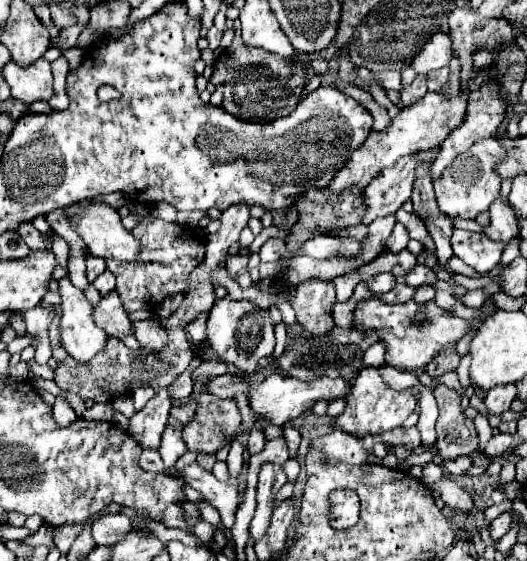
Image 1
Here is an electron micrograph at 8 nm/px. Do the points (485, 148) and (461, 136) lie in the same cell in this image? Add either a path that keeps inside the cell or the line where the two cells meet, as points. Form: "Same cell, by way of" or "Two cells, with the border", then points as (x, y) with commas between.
Two cells, with the border (433, 182), (441, 179), (446, 167), (449, 167), (454, 162), (454, 159), (458, 158), (458, 155), (468, 151), (476, 141), (495, 136)

